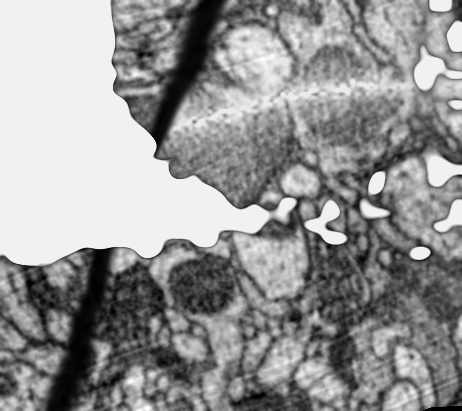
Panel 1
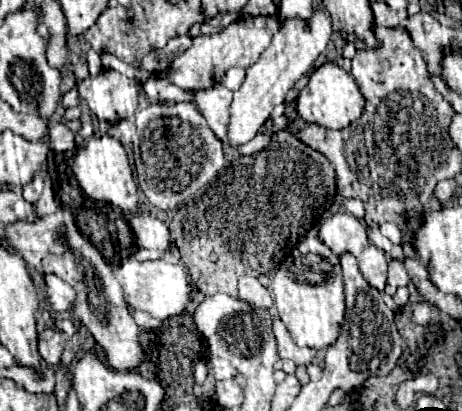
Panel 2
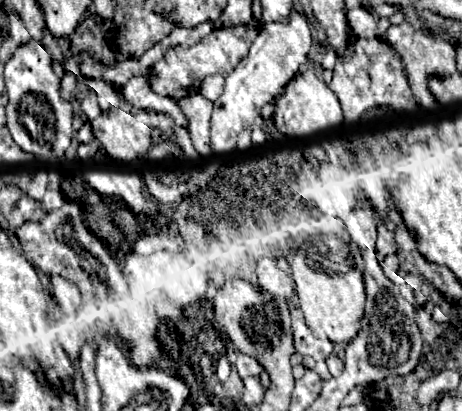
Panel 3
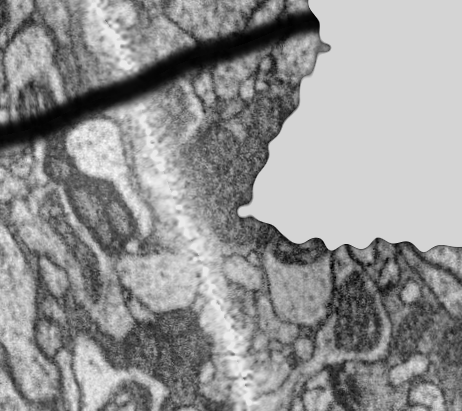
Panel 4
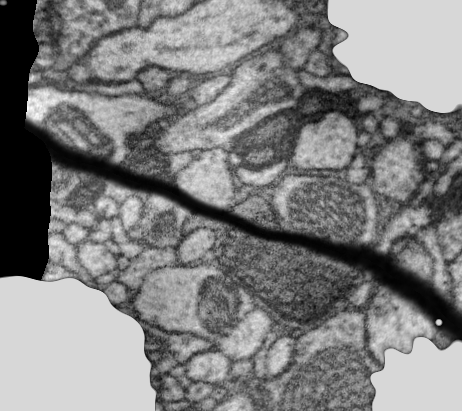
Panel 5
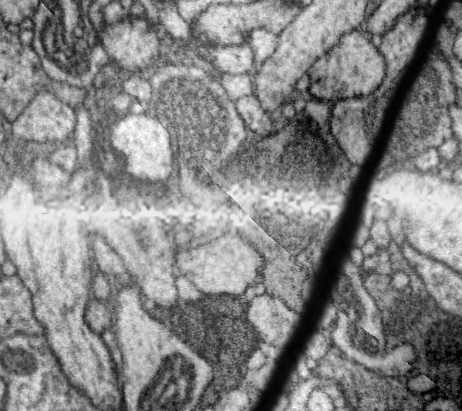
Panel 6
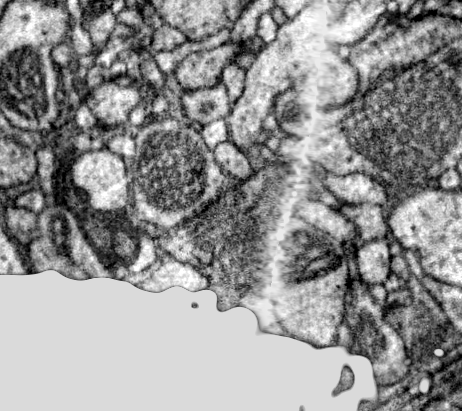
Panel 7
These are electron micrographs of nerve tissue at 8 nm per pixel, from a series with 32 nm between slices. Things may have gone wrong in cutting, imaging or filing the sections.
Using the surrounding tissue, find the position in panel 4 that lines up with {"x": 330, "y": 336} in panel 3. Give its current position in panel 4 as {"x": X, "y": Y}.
{"x": 299, "y": 319}

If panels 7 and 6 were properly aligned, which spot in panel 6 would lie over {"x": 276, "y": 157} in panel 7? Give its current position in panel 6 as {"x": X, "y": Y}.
{"x": 298, "y": 120}

